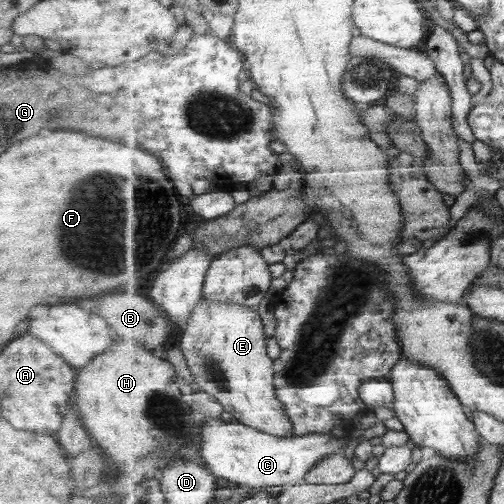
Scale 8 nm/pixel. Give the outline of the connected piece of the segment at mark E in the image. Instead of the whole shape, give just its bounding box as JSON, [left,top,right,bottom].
[179,298,294,438]

